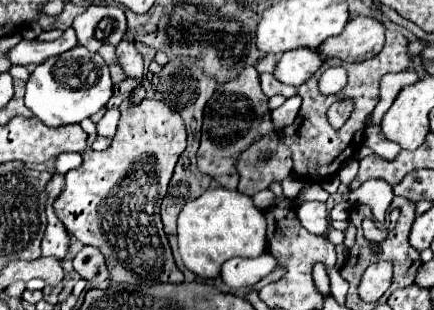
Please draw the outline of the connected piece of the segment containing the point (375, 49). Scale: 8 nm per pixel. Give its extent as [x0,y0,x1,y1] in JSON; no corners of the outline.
[317,17,385,63]

